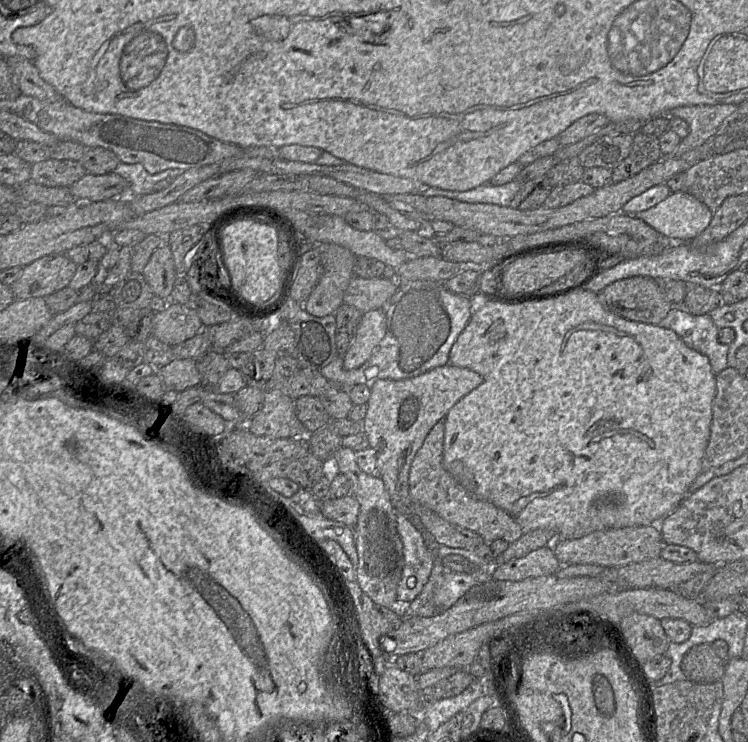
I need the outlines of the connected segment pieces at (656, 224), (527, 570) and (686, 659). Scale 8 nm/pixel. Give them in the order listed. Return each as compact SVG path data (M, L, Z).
M673 192L655 206L634 214L661 235L691 241L709 225L713 212L687 192Z
M551 545L538 548L530 553L502 564L496 564L492 579L521 581L530 577L555 574L561 567Z
M711 643L693 646L684 655L681 669L686 680L695 683L712 683L720 681L726 668L726 661L720 658Z

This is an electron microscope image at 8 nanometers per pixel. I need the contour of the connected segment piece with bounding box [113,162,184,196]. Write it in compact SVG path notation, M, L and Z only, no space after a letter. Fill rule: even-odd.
M120 162L113 172L128 181L128 196L141 196L154 192L154 185L157 182L176 178L184 171L182 169L167 169L156 174L150 174L141 163L126 164Z

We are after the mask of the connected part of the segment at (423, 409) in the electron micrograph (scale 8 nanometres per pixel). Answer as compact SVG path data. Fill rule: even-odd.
M446 364L412 378L401 380L379 379L370 388L370 397L366 403L367 412L362 422L369 447L376 452L377 475L382 479L385 490L396 511L406 516L412 525L421 533L429 551L431 547L431 534L423 528L419 516L414 513L414 502L409 493L408 481L410 466L415 454L422 446L432 427L439 420L445 418L455 403L478 387L482 382L483 377L477 372L468 368Z

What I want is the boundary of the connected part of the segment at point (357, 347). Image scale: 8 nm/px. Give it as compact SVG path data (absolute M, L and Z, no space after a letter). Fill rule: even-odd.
M382 309L363 312L352 343L343 356L343 367L360 367L371 356L386 332L386 316Z

